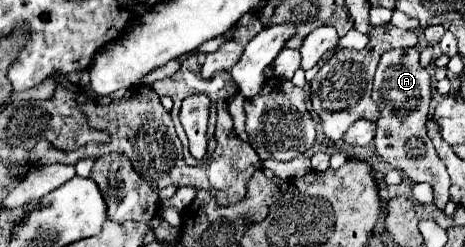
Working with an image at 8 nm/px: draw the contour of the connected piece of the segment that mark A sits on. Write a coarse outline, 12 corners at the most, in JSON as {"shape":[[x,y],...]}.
{"shape":[[415,47],[381,55],[375,149],[449,203],[449,175],[425,129],[427,69]]}

